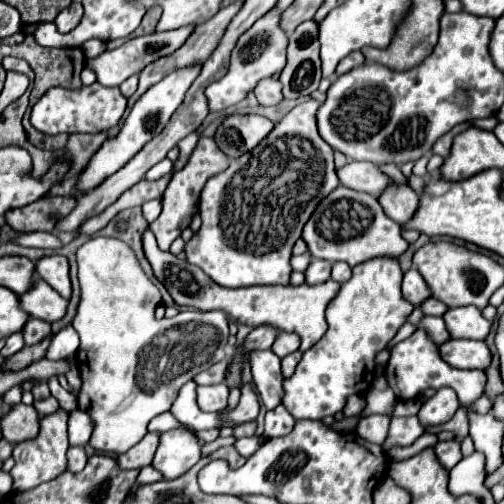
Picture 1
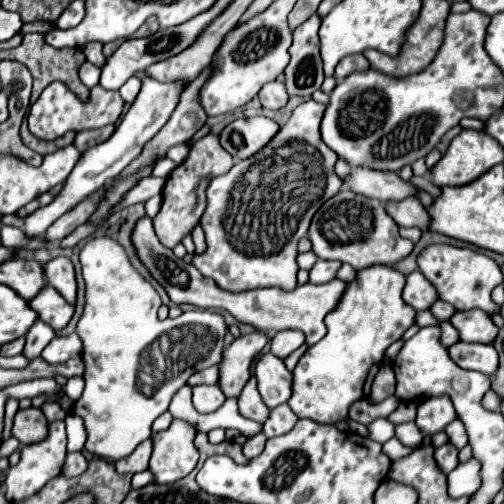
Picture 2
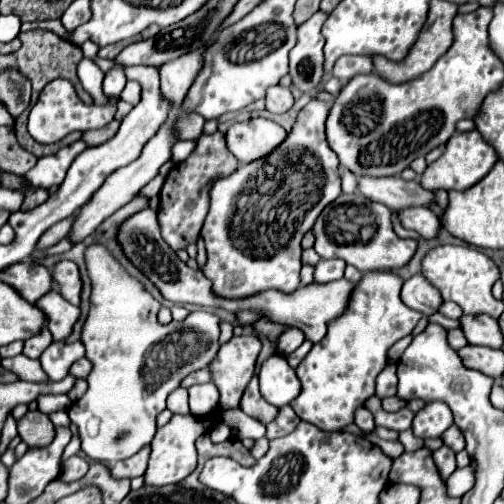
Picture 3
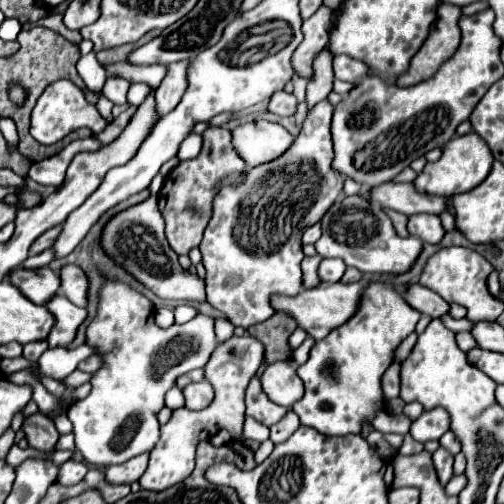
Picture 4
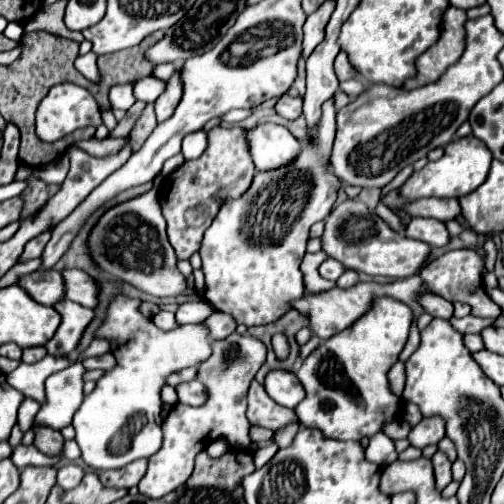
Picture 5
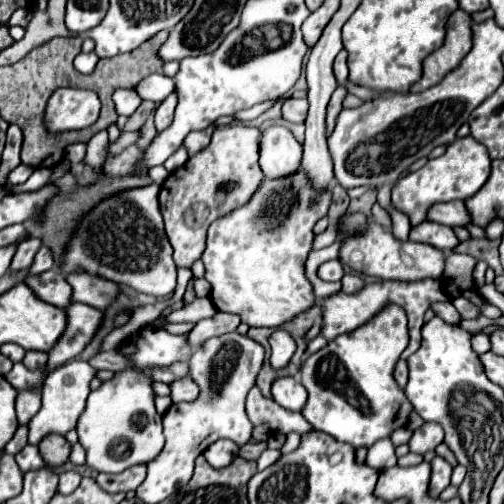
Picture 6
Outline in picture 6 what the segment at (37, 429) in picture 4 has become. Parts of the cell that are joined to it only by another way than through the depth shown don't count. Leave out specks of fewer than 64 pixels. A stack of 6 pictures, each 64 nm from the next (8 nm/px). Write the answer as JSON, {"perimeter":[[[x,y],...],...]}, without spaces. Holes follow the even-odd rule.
{"perimeter":[[[52,434],[52,436],[46,436],[46,438],[38,444],[38,448],[40,448],[40,454],[42,454],[44,462],[46,462],[48,466],[56,468],[56,466],[62,466],[62,464],[68,462],[72,444],[70,444],[64,436]]]}

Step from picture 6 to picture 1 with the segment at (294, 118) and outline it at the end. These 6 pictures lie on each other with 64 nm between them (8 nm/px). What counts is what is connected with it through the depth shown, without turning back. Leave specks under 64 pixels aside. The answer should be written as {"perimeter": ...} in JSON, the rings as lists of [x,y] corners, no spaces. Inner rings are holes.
{"perimeter":[[[268,78],[268,80],[262,80],[256,90],[254,90],[258,102],[262,106],[276,106],[284,100],[284,94],[282,94],[282,84],[280,80],[276,78]]]}

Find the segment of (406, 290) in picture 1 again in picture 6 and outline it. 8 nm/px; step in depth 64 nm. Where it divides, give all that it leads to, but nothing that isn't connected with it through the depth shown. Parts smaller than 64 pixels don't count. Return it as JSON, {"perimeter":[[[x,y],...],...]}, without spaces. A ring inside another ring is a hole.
{"perimeter":[[[450,302],[434,304],[434,306],[432,306],[432,310],[436,312],[436,316],[440,316],[440,318],[442,318],[444,322],[448,322],[448,324],[460,324],[460,320],[462,320],[460,312],[458,312]]]}

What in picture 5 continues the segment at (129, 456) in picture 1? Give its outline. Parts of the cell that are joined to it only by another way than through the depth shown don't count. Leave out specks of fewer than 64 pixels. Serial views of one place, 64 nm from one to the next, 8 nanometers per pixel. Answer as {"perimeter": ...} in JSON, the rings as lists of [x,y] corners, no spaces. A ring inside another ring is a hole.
{"perimeter":[[[136,460],[124,468],[118,468],[118,470],[112,470],[112,472],[100,472],[100,482],[106,486],[106,488],[134,488],[138,486],[138,482],[142,480],[142,476],[146,474],[146,462],[148,460]]]}

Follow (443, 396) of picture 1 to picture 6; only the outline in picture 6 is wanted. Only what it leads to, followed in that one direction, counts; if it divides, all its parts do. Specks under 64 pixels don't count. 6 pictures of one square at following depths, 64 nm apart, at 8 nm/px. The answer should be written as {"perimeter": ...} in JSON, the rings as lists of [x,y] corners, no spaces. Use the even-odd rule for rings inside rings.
{"perimeter":[[[422,424],[410,438],[408,446],[410,446],[410,452],[414,454],[426,454],[430,450],[434,450],[440,442],[444,440],[444,432],[438,424]]]}

